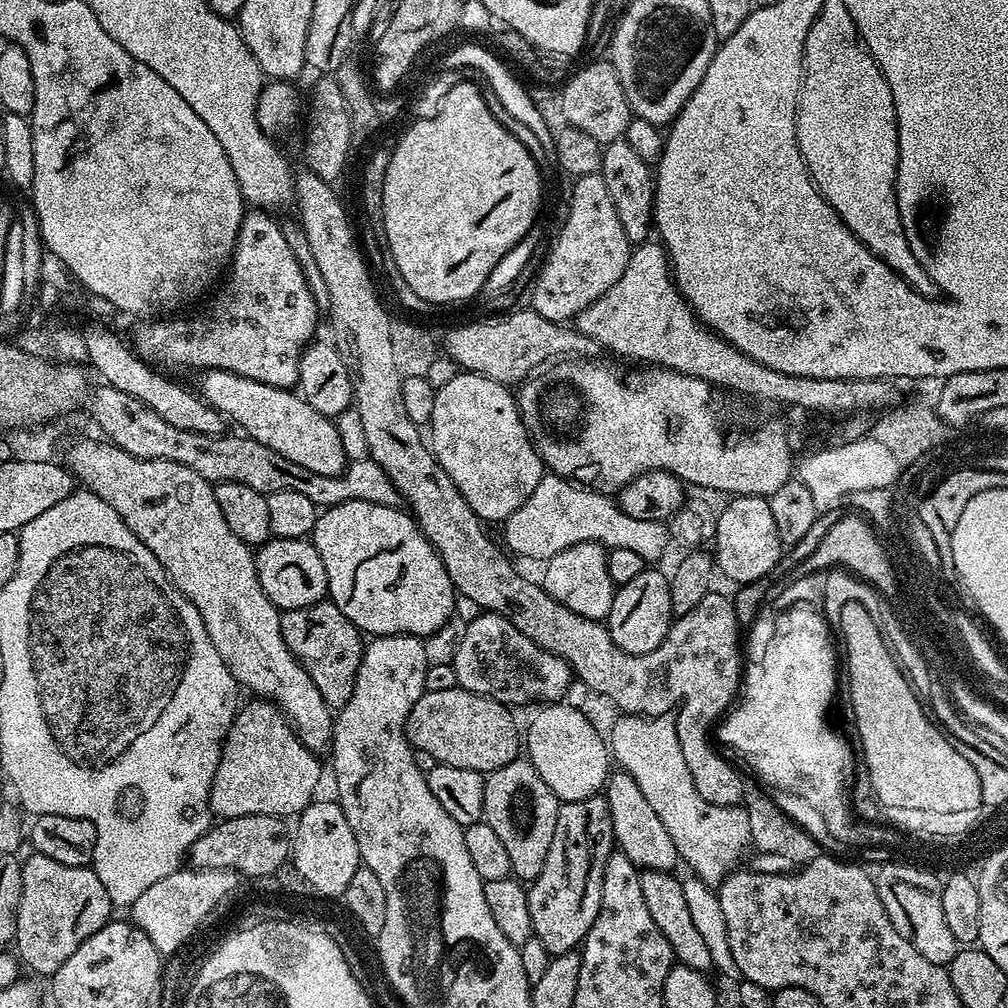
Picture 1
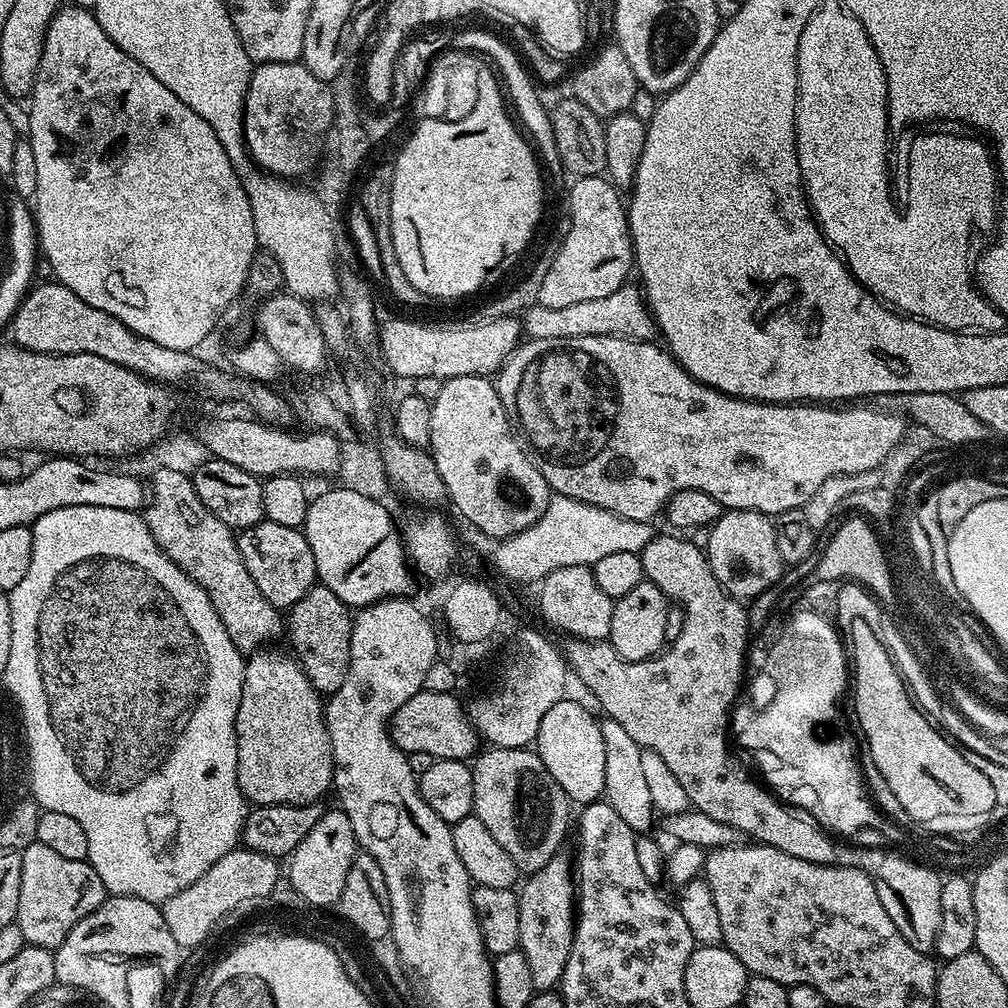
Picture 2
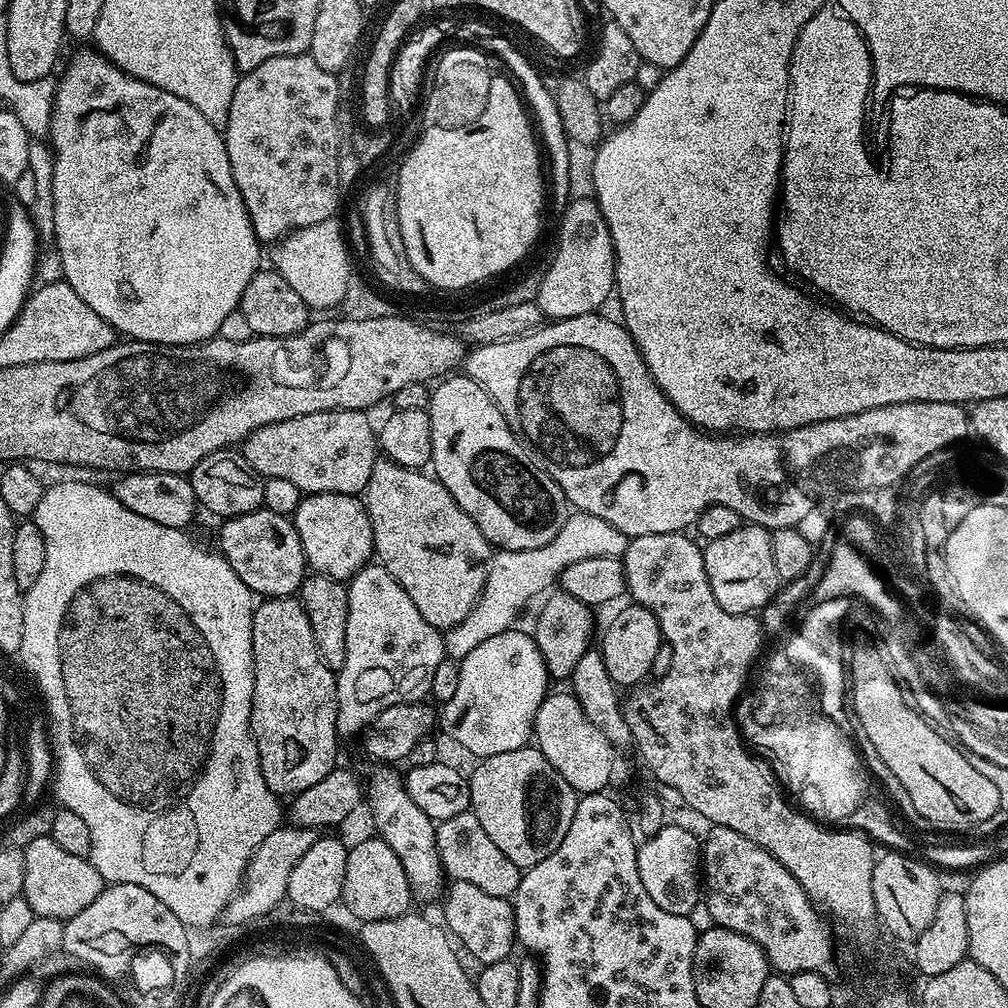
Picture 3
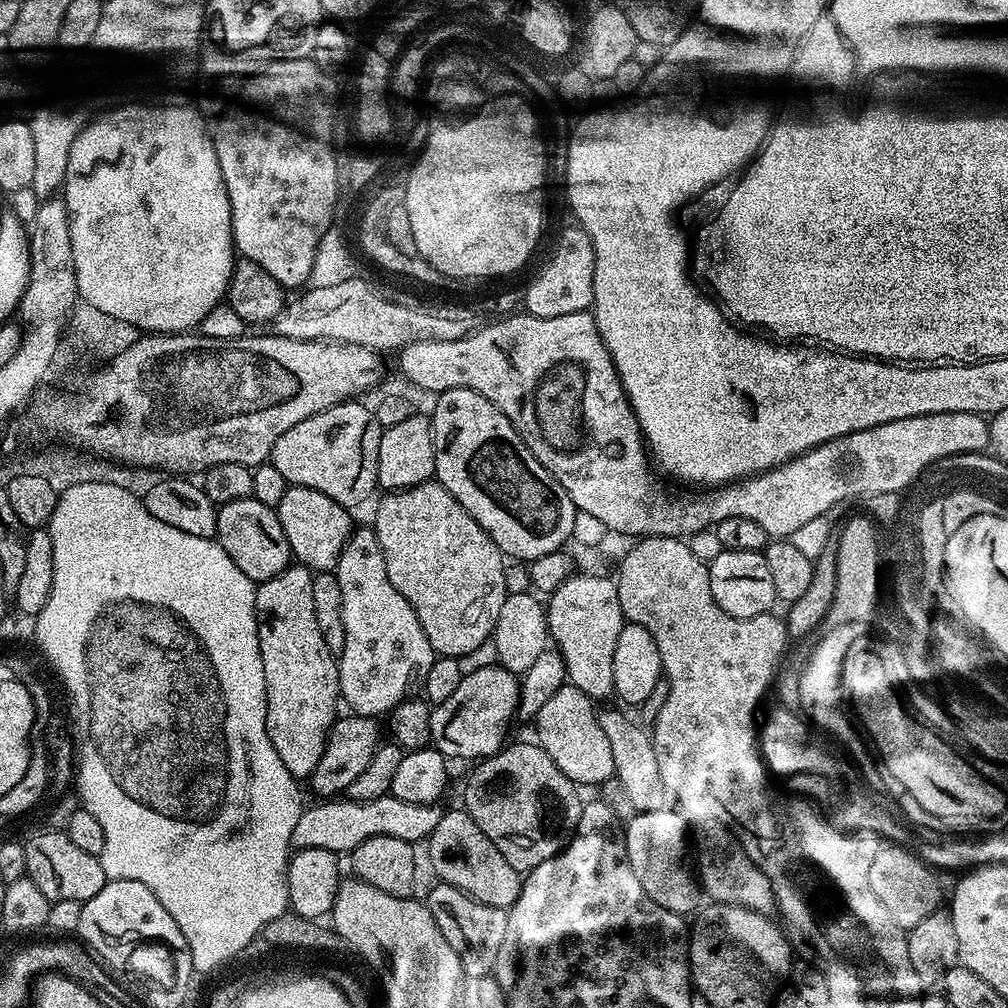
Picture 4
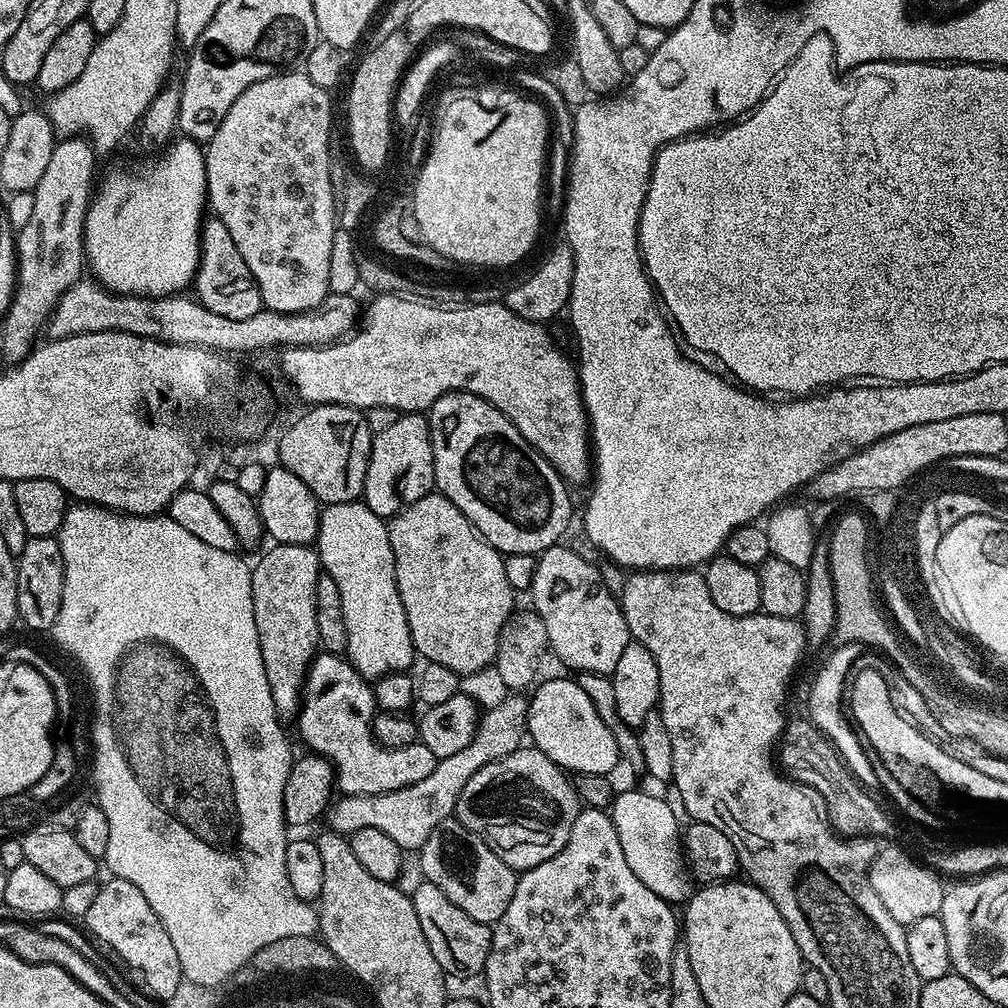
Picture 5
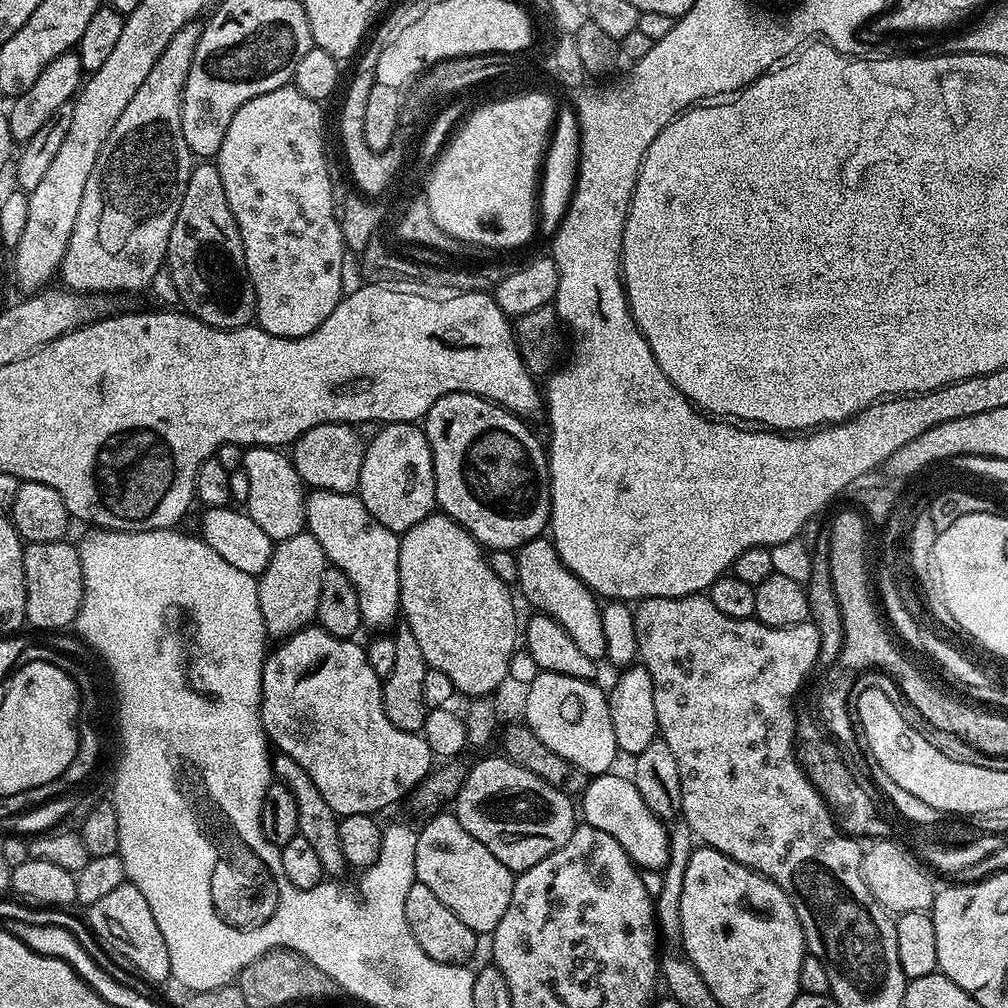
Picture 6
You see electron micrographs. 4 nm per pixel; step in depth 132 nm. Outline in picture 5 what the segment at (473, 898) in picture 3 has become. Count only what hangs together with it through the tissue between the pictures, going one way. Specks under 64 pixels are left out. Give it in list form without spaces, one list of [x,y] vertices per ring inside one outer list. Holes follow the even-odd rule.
[[[420,882],[416,889],[411,889],[414,914],[418,914],[418,922],[422,925],[422,934],[426,934],[426,943],[434,958],[438,958],[438,966],[449,977],[476,976],[483,973],[486,958],[492,945],[492,928],[482,922],[474,922],[466,910],[458,910],[438,886]]]

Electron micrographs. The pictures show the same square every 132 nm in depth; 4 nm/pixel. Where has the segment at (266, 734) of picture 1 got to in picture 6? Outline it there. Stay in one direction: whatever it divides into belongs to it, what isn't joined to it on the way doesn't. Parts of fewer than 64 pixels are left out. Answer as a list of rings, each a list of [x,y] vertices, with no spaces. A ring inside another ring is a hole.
[[[307,530],[294,534],[294,538],[279,541],[273,547],[270,562],[258,578],[258,604],[262,606],[262,618],[269,637],[290,637],[298,630],[309,627],[315,621],[318,610],[318,594],[322,594],[322,574],[329,566],[322,546],[318,546],[318,538],[311,536]]]

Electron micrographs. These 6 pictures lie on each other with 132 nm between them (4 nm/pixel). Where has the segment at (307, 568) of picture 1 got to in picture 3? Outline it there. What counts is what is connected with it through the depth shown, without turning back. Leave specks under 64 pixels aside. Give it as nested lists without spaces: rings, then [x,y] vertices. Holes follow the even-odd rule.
[[[263,506],[241,516],[229,516],[220,528],[219,555],[230,562],[234,574],[260,598],[296,596],[304,583],[306,561],[295,523]]]

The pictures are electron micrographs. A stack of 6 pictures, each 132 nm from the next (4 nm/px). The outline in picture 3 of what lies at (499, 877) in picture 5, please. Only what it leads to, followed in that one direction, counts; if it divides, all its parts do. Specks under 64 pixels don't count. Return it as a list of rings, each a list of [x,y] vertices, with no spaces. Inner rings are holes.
[[[472,811],[454,814],[454,818],[446,818],[436,824],[436,845],[438,846],[438,858],[444,867],[445,877],[462,882],[471,882],[479,886],[485,894],[495,896],[515,897],[522,870],[498,850],[493,840],[482,830],[482,822]]]

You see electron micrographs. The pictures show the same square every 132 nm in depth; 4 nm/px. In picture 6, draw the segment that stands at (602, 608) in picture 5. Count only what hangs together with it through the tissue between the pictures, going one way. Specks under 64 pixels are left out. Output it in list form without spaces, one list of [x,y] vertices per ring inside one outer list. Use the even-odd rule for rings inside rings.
[[[535,536],[515,553],[518,562],[518,592],[533,604],[537,613],[552,616],[570,634],[574,646],[591,660],[599,661],[606,650],[606,634],[602,634],[602,604],[595,592],[590,591],[558,558],[551,539]]]

